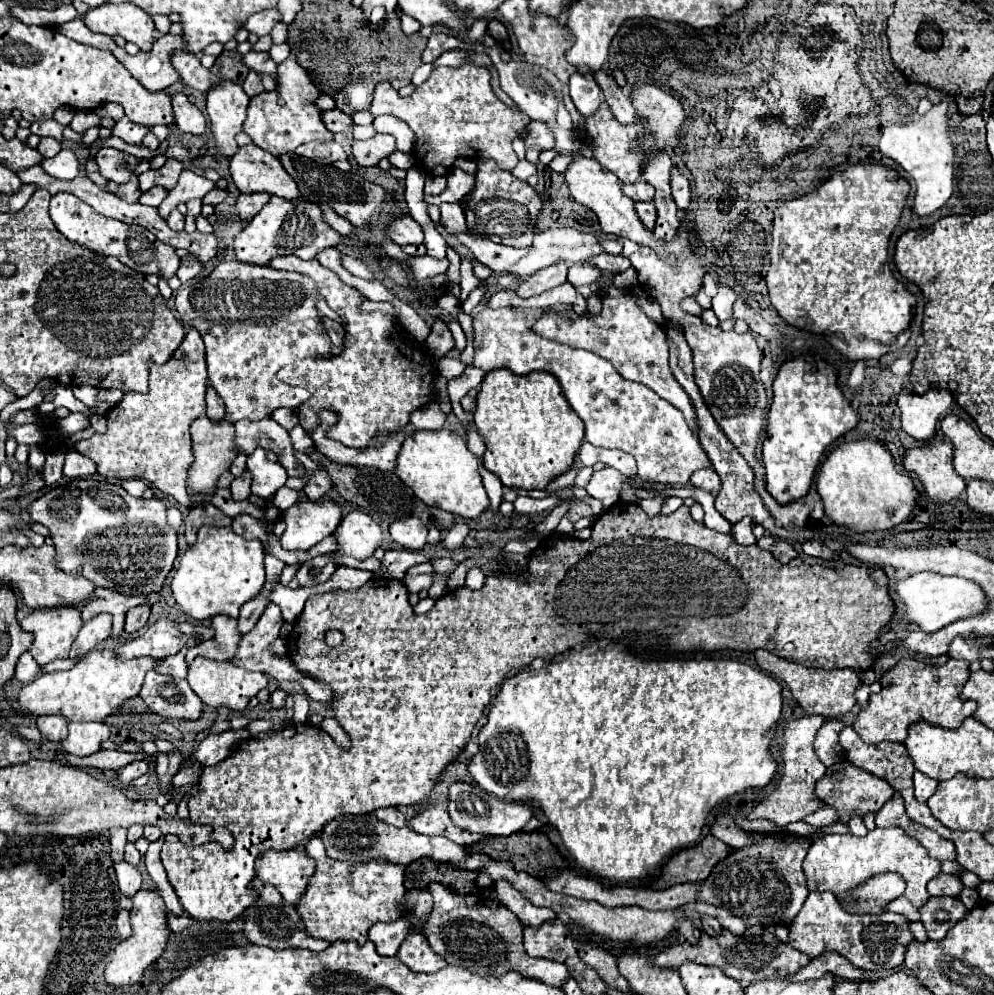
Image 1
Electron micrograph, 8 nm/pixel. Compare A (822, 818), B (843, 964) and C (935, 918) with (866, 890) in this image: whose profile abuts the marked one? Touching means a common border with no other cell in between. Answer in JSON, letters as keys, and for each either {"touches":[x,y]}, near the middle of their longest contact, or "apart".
{"A":"apart","B":"apart","C":"apart"}

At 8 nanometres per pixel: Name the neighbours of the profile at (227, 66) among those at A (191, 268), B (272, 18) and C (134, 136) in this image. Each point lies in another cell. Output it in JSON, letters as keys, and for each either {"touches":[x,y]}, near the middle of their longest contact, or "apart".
{"A":"apart","B":"apart","C":"apart"}

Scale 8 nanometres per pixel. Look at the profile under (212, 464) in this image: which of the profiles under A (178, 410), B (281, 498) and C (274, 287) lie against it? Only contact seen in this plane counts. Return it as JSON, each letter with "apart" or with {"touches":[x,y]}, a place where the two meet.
{"A":{"touches":[193,460]},"B":"apart","C":{"touches":[228,421]}}

